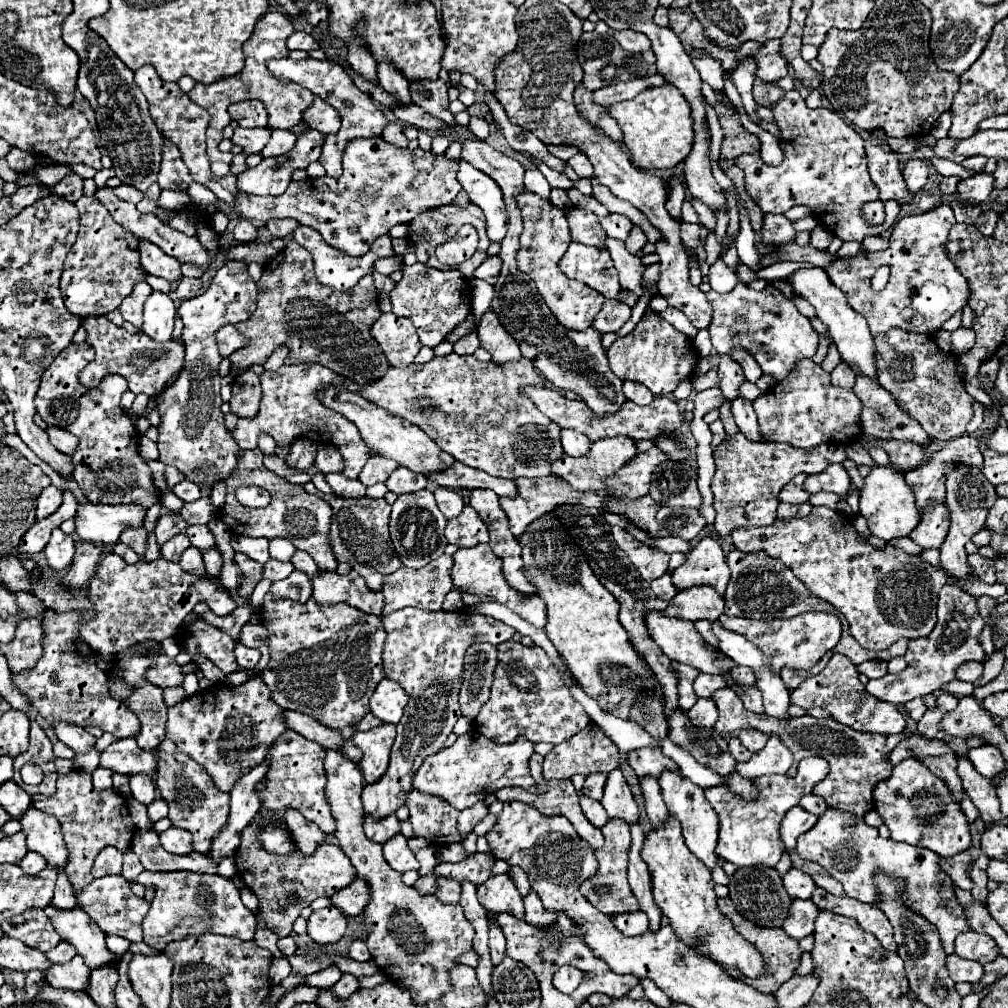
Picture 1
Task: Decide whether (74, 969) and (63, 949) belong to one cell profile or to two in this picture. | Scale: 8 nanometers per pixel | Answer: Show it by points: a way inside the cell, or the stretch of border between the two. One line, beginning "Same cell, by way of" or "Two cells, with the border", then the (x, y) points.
Two cells, with the border (52, 963), (69, 962), (69, 960), (72, 960), (77, 954)

